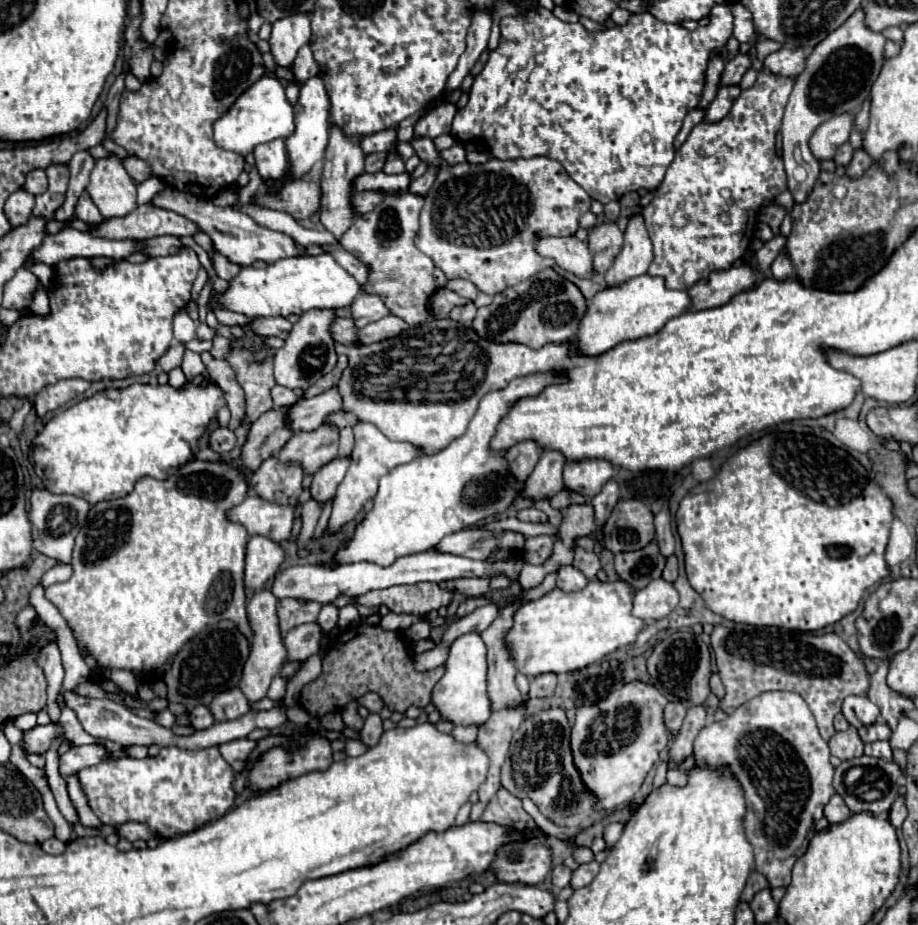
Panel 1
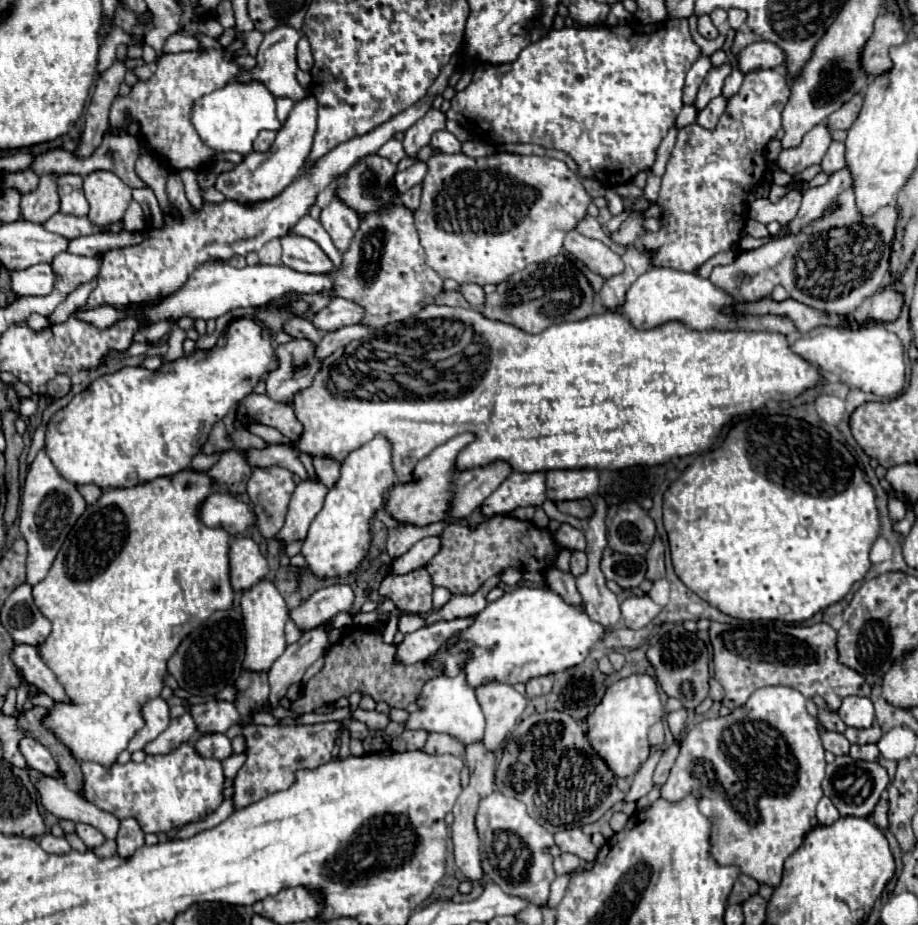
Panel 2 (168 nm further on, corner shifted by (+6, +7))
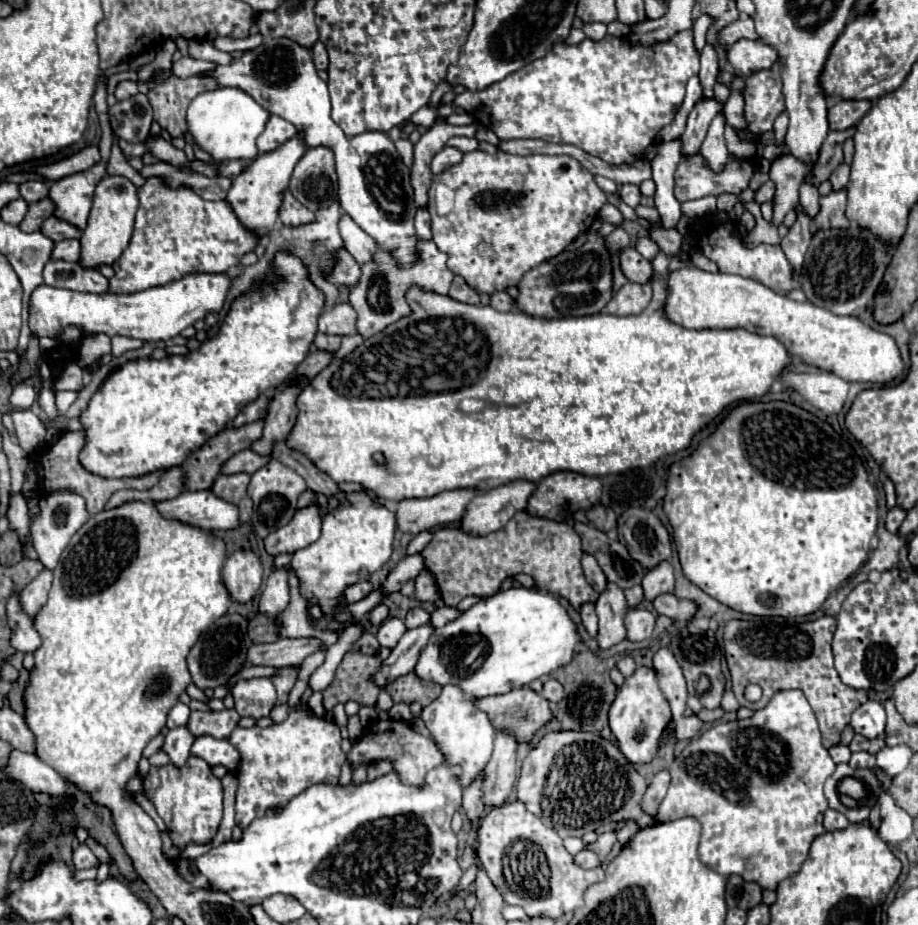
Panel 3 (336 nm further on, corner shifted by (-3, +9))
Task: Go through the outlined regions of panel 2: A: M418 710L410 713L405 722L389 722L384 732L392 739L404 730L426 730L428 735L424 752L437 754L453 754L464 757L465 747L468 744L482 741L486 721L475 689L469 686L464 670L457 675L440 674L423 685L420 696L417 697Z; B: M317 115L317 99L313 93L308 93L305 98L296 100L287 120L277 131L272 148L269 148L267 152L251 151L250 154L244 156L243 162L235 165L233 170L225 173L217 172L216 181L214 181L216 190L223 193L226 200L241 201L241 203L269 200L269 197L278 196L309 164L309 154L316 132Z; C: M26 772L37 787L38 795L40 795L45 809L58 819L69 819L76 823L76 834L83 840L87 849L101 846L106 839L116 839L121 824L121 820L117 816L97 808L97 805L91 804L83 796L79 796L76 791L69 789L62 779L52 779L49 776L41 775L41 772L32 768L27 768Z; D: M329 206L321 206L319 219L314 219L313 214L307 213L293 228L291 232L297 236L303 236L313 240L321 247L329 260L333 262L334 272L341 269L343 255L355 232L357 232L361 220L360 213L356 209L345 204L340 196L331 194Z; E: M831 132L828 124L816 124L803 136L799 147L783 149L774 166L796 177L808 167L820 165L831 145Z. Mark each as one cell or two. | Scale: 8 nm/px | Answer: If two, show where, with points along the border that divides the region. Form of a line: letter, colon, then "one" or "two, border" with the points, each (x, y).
A: two, border (430, 733), (433, 731), (447, 732), (465, 746)
B: one
C: two, border (75, 822), (83, 821), (93, 825), (105, 839)
D: two, border (319, 219), (320, 224), (330, 237), (332, 243), (342, 252)
E: one

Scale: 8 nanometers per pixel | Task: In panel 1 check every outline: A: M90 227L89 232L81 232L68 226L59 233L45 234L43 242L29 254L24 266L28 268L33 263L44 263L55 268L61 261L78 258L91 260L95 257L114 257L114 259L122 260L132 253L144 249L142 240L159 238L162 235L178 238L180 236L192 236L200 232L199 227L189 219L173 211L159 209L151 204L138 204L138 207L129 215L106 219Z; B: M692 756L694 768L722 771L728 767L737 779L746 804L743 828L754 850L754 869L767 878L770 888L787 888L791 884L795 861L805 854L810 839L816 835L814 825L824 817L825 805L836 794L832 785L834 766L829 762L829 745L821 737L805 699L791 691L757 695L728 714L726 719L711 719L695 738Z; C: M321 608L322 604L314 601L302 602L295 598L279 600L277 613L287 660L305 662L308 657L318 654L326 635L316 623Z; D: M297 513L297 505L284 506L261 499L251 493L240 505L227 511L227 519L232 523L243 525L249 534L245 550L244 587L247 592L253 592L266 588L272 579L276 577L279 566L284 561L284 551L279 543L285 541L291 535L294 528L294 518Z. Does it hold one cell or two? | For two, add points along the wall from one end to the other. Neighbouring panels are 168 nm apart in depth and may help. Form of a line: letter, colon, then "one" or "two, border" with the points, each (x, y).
A: two, border (88, 232), (107, 239), (138, 239), (140, 241)
B: one
C: two, border (315, 622), (309, 621), (297, 624), (283, 635)
D: two, border (249, 538), (257, 534), (265, 535), (278, 544)

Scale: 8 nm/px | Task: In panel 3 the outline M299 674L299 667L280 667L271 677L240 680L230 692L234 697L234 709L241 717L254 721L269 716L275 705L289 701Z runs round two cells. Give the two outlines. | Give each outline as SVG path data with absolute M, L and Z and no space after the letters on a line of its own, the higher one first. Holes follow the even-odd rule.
M298 666L280 667L276 669L274 675L269 677L277 693L276 705L281 705L289 701L289 694L297 681L298 674Z
M269 677L240 680L230 692L238 715L254 721L269 716L276 705L277 693Z

